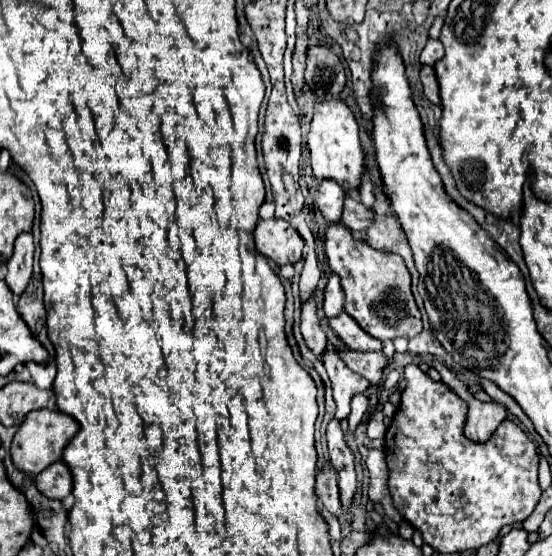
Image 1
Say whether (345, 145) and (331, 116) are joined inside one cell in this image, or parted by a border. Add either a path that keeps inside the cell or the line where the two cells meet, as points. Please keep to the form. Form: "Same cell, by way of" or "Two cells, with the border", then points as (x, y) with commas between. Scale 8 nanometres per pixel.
Same cell, by way of (333, 132)

